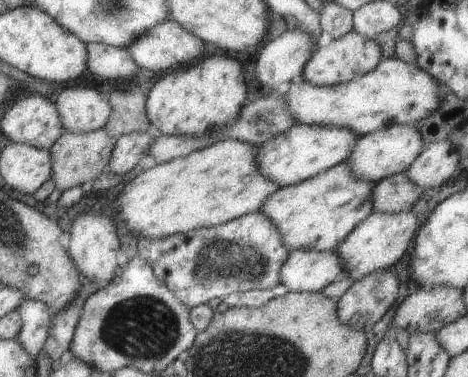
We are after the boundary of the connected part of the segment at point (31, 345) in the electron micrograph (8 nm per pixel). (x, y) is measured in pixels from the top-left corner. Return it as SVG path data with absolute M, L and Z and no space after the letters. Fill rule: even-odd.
M24 300L17 310L23 321L17 337L18 343L24 347L24 351L28 351L30 357L34 357L34 361L37 361L48 339L52 313L44 302L36 300Z

